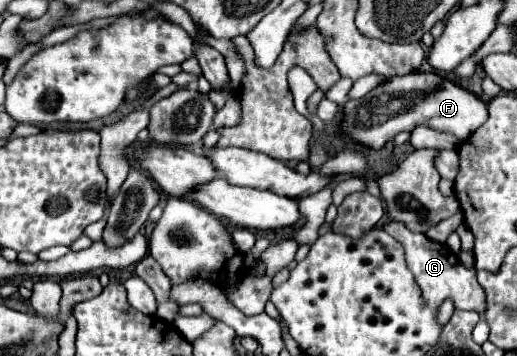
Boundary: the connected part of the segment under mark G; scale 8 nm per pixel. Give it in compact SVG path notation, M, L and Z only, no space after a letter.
M388 222L382 228L404 246L406 264L408 264L410 272L414 274L414 280L420 286L424 300L430 306L438 308L444 300L450 298L454 302L454 308L458 308L458 310L484 312L486 300L484 300L484 290L476 280L476 270L474 268L464 268L458 262L458 256L448 250L448 246L432 242L430 238L426 238L420 232L410 232L404 224L398 224L398 222Z

